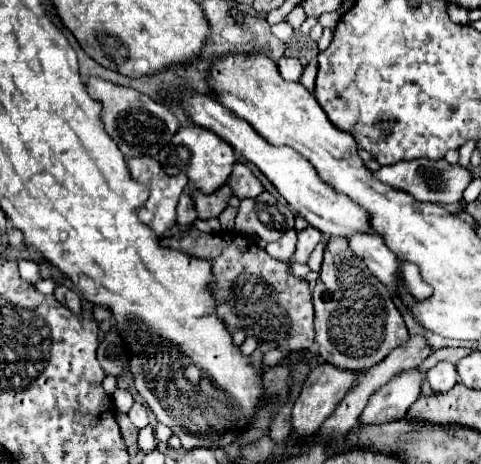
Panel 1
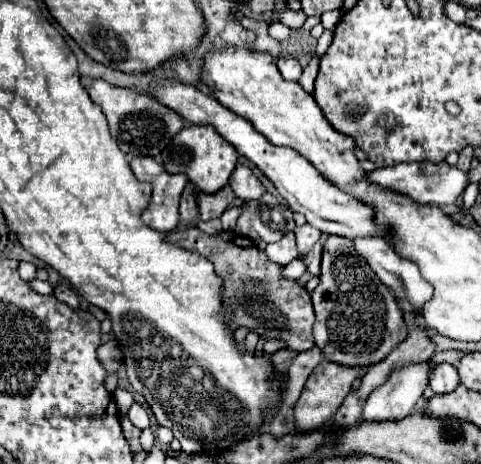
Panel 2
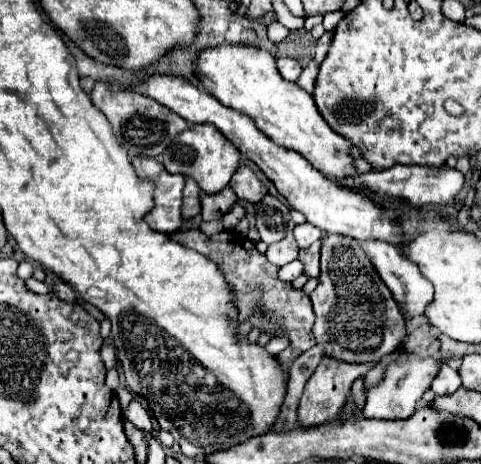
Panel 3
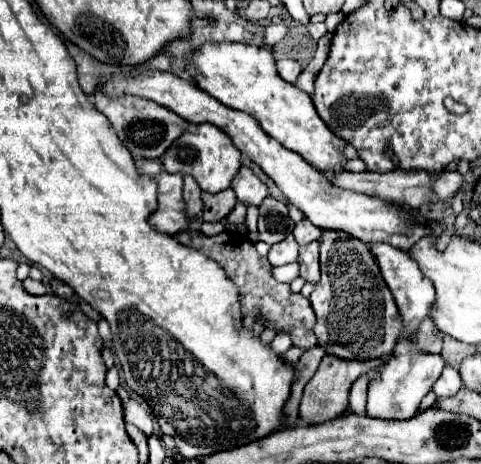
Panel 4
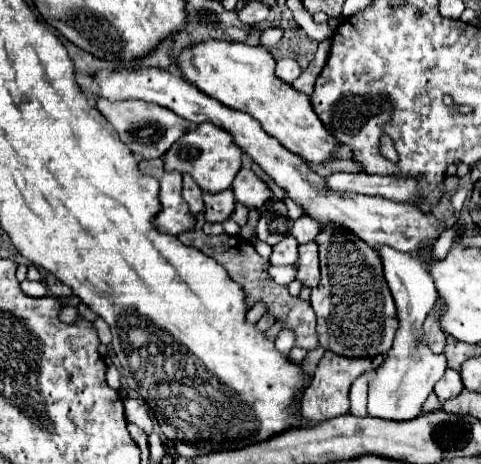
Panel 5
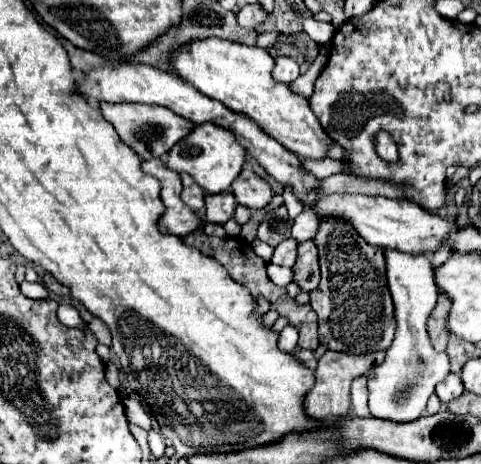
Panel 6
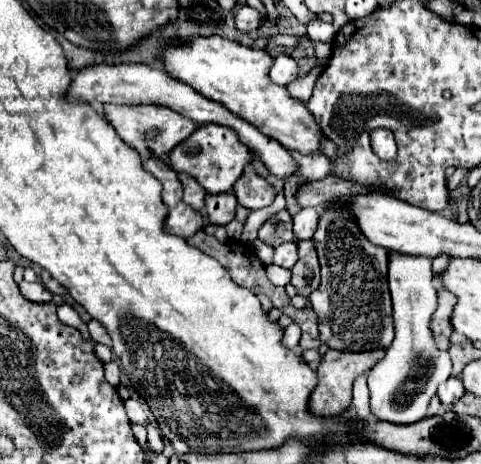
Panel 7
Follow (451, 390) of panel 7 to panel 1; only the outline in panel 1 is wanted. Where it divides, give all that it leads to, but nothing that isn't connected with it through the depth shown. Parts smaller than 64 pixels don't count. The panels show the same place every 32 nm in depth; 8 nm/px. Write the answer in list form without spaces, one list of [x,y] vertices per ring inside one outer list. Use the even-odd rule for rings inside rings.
[[[438,362],[434,368],[426,372],[426,376],[434,392],[448,392],[458,382],[458,372],[450,362]]]

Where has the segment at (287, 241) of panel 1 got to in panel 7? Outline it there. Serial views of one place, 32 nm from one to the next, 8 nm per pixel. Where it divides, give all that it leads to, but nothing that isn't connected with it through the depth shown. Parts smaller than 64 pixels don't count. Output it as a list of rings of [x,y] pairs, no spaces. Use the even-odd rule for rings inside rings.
[[[282,244],[274,250],[274,264],[282,266],[282,268],[292,268],[298,260],[298,250],[296,244]]]

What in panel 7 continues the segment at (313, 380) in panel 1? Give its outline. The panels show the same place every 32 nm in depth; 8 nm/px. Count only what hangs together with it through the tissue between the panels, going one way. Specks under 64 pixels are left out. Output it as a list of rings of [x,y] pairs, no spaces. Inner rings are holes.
[[[374,348],[366,352],[340,352],[340,350],[328,350],[318,366],[318,386],[314,388],[310,396],[310,408],[318,416],[338,416],[344,414],[352,404],[352,384],[354,380],[370,370],[380,356],[384,356],[384,348]]]

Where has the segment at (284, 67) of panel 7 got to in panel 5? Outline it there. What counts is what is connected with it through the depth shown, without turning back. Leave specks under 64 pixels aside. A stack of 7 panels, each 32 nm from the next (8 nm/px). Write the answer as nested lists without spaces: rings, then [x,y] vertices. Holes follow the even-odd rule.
[[[280,58],[276,60],[276,76],[286,82],[286,84],[292,84],[298,76],[300,76],[300,66],[296,60],[292,58]]]

